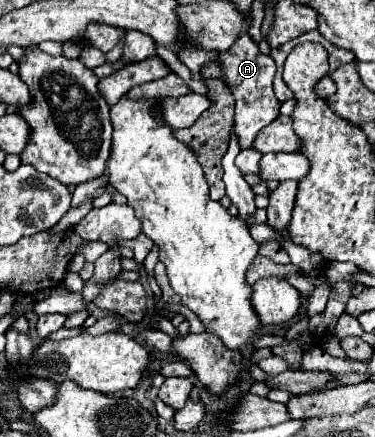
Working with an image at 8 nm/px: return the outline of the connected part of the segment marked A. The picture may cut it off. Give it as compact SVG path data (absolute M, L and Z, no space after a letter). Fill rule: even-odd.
M246 34L240 36L234 46L230 46L226 52L220 54L220 68L222 68L222 78L226 86L232 90L234 100L236 100L236 124L234 132L238 136L238 144L242 150L252 148L258 132L272 124L280 116L280 106L282 102L276 98L272 80L274 80L274 60L270 56L264 56L258 50L258 44Z

